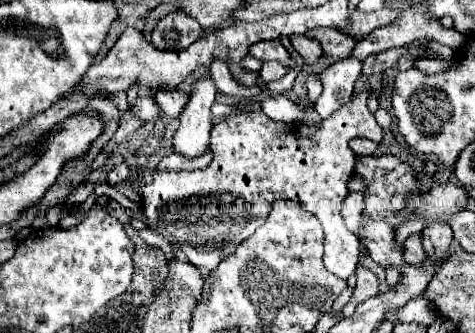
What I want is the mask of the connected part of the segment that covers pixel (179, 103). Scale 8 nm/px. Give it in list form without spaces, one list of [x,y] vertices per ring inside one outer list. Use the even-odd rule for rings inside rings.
[[[157,91],[153,99],[161,107],[161,111],[169,117],[179,117],[189,101],[189,97],[183,91]]]

